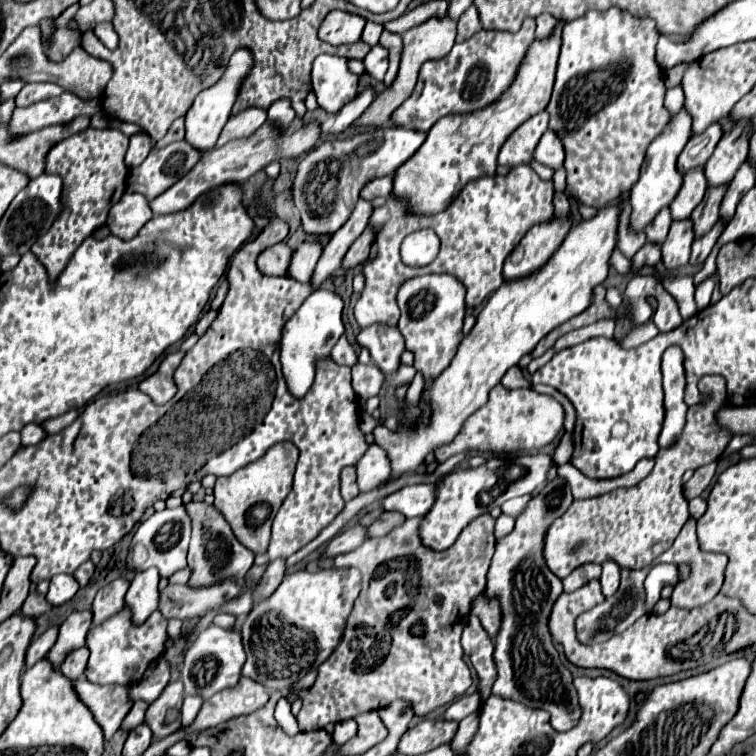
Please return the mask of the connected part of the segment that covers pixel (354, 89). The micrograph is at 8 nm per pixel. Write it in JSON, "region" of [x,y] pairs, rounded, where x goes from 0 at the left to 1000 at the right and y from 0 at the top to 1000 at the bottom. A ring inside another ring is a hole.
{"region":[[[423,71],[415,79],[413,87],[413,122],[418,124],[421,140],[437,151],[447,151],[452,140],[466,135],[474,127],[474,101],[460,93],[460,82],[450,74],[437,74],[437,71]]]}

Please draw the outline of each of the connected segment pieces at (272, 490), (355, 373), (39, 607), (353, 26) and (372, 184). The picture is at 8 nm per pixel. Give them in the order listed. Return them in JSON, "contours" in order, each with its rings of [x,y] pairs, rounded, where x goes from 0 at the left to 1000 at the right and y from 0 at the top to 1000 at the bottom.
{"contours":[[[[384,585],[365,587],[339,611],[312,622],[304,630],[291,630],[283,643],[283,669],[304,693],[310,709],[333,730],[349,733],[357,717],[357,693],[386,648],[386,632],[394,611],[394,593]]],[[[471,481],[466,487],[466,513],[474,526],[484,529],[489,524],[497,524],[503,519],[505,508],[508,508],[508,495],[500,492],[500,487],[495,481],[489,481],[489,484]]],[[[42,780],[42,783],[34,788],[34,794],[32,794],[29,804],[26,804],[26,810],[29,810],[32,815],[53,815],[53,812],[58,812],[58,810],[63,810],[63,807],[66,807],[66,799],[63,799],[61,791],[53,788],[48,780]]],[[[439,13],[437,21],[429,24],[423,40],[421,40],[421,50],[450,61],[450,58],[466,58],[476,53],[479,37],[481,37],[484,26],[460,16],[450,16],[450,13]]],[[[505,233],[505,235],[495,235],[489,238],[481,249],[479,249],[479,262],[481,265],[495,265],[497,259],[516,259],[519,257],[519,233]]]]}

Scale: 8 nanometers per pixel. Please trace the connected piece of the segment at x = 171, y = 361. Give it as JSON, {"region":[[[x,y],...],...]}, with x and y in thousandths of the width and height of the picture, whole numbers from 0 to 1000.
{"region":[[[243,466],[222,468],[222,471],[214,476],[209,492],[204,492],[201,497],[196,497],[196,500],[190,500],[190,503],[185,505],[183,513],[185,513],[188,519],[193,519],[196,524],[201,524],[201,529],[204,529],[209,537],[214,537],[214,534],[220,534],[222,529],[230,526],[230,521],[233,521],[230,489],[233,489],[235,481],[241,479],[241,474],[243,474]]]}

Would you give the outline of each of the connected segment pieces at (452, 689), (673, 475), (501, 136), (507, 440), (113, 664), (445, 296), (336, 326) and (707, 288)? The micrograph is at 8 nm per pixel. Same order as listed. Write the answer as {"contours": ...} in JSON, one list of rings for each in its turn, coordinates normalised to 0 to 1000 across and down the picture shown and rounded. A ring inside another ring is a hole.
{"contours":[[[[648,680],[630,685],[619,698],[614,698],[601,725],[593,725],[587,730],[574,730],[556,720],[550,698],[556,696],[556,690],[558,683],[537,688],[519,704],[521,738],[516,735],[513,717],[500,714],[492,720],[484,717],[474,728],[442,738],[444,751],[474,751],[479,757],[479,780],[474,794],[468,796],[466,812],[460,815],[455,841],[447,857],[423,881],[415,907],[399,926],[399,937],[394,942],[394,960],[399,968],[423,966],[431,958],[463,952],[479,942],[503,939],[526,923],[542,929],[550,947],[563,947],[574,937],[590,934],[611,923],[614,915],[622,910],[624,892],[614,876],[608,841],[622,812],[624,796],[643,778],[643,757],[656,720],[656,688]]],[[[929,497],[929,503],[923,503],[923,513],[939,521],[937,534],[910,540],[907,563],[899,579],[886,593],[870,598],[865,622],[847,640],[836,646],[817,646],[799,656],[762,661],[730,693],[722,709],[720,738],[725,751],[741,767],[749,765],[759,751],[780,743],[796,749],[802,741],[812,741],[820,746],[820,751],[847,754],[889,722],[899,698],[913,685],[910,661],[902,651],[902,627],[913,619],[950,611],[968,579],[966,569],[947,561],[947,548],[963,537],[960,503],[955,503],[955,497]],[[762,717],[770,717],[770,725],[765,730],[749,730],[749,720]]],[[[738,29],[730,45],[720,53],[706,53],[696,69],[696,79],[690,79],[685,90],[685,101],[675,119],[667,122],[648,143],[638,143],[632,148],[619,148],[611,153],[587,153],[574,164],[566,175],[558,196],[545,206],[537,217],[532,217],[521,230],[521,257],[537,259],[542,275],[553,283],[579,283],[585,280],[622,238],[632,238],[635,233],[656,230],[656,209],[667,185],[696,161],[701,153],[717,148],[725,140],[735,82],[741,69],[741,40],[746,29]]],[[[664,508],[653,511],[648,516],[646,532],[627,545],[614,566],[606,571],[606,577],[595,587],[585,587],[574,595],[574,603],[579,611],[593,608],[601,601],[608,601],[614,595],[624,598],[698,598],[698,595],[714,595],[725,590],[746,561],[746,542],[743,537],[720,521],[706,519],[704,513],[685,513],[672,516]]],[[[161,804],[161,810],[146,815],[146,820],[138,820],[135,825],[119,831],[114,841],[119,873],[111,894],[124,905],[159,905],[159,907],[180,905],[190,894],[198,876],[209,873],[220,860],[222,847],[220,828],[222,820],[209,807],[201,810],[190,825],[177,825],[172,820],[172,807]]],[[[566,362],[540,370],[526,386],[529,423],[526,437],[534,444],[537,463],[548,468],[548,487],[561,497],[563,505],[582,497],[593,487],[601,466],[614,447],[611,423],[616,415],[614,402],[616,381],[614,376],[595,362]]],[[[418,384],[402,397],[402,402],[389,413],[389,418],[376,429],[370,447],[370,481],[373,495],[381,511],[381,519],[389,526],[402,526],[410,516],[418,495],[418,479],[434,474],[447,447],[455,442],[452,429],[452,394],[439,384]]],[[[942,365],[939,370],[934,370],[926,378],[921,378],[921,405],[923,405],[923,410],[931,410],[939,402],[939,389],[942,389],[942,381],[944,381],[944,368],[947,365]]]]}

